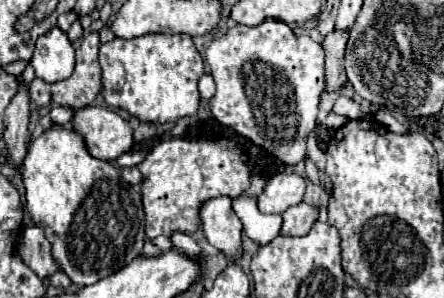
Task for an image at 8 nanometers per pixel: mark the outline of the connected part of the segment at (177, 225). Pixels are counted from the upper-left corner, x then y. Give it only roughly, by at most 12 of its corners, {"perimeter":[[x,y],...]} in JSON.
{"perimeter":[[230,138],[158,142],[144,174],[146,238],[194,232],[200,204],[250,188]]}

